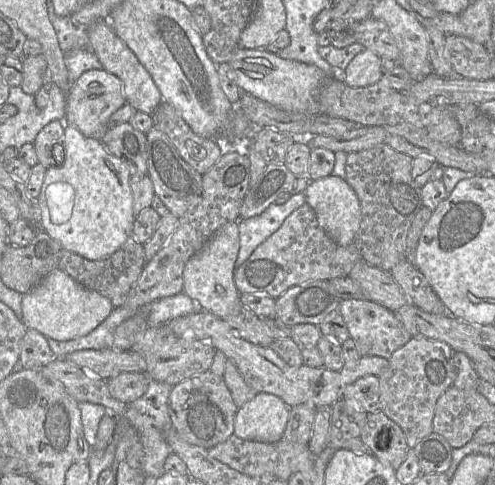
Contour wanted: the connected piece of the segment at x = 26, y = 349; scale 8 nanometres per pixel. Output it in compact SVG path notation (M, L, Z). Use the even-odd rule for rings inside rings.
M27 329L19 353L23 369L41 369L54 359L47 338L34 329Z

